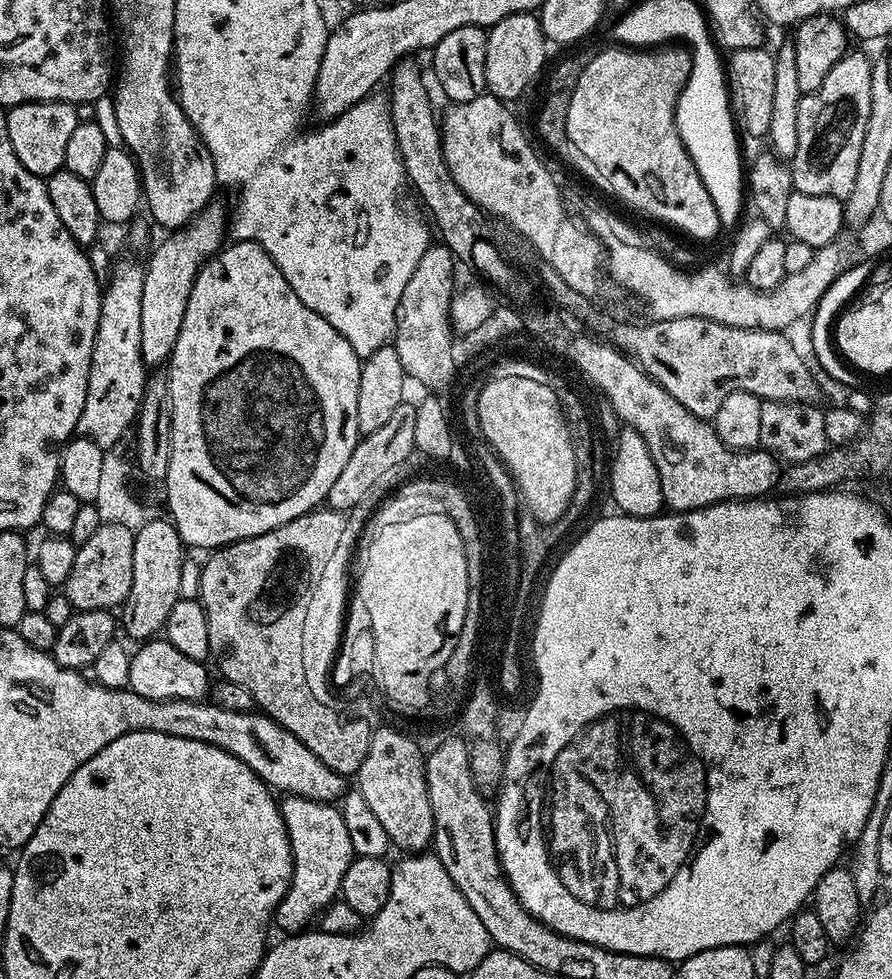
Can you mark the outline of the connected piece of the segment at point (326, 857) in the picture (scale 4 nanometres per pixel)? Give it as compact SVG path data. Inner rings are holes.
M285 795L279 801L279 805L288 841L292 847L292 881L282 902L278 902L274 924L275 927L281 928L281 933L295 934L305 931L311 925L308 923L311 920L313 923L320 913L340 896L342 878L346 878L346 870L354 859L354 853L350 846L350 834L346 834L346 822L342 822L342 814L335 803L323 804L310 798Z

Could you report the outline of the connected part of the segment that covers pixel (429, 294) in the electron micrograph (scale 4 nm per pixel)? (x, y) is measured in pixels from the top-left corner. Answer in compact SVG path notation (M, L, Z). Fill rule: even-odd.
M441 242L431 243L410 276L395 311L392 345L398 352L404 373L432 392L448 387L458 367L451 322L452 297L456 293L452 278L454 266L456 260L451 250Z

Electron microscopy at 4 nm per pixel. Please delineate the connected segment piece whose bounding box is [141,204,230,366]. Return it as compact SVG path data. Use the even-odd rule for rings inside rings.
M208 204L205 208L203 205L183 228L165 235L168 237L153 250L148 264L143 265L141 358L145 365L163 365L171 357L178 342L178 334L182 330L182 318L186 318L186 302L190 302L190 290L194 286L196 275L200 273L201 266L220 251L225 243L224 232L226 236L229 228L230 219L228 220L222 205Z

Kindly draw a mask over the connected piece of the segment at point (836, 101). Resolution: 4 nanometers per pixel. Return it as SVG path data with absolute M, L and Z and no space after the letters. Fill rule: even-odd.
M855 50L849 51L841 60L835 64L830 70L830 74L826 74L826 78L822 82L822 86L818 86L818 90L803 93L798 102L798 150L794 150L790 161L792 169L792 187L802 194L822 194L833 196L839 200L846 199L850 194L850 190L854 190L854 178L858 178L858 158L862 155L862 140L866 138L866 122L870 122L870 82L872 81L872 65L871 59L867 60L860 52Z

